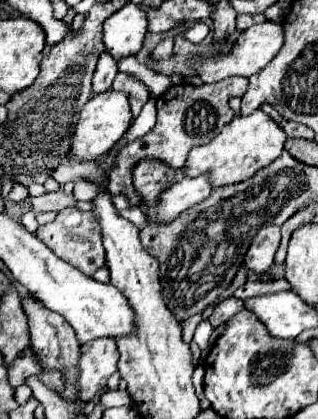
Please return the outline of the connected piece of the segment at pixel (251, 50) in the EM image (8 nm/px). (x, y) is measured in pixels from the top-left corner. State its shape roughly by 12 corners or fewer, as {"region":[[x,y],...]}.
{"region":[[282,25],[242,31],[232,49],[194,63],[204,83],[250,77],[282,47]]}

